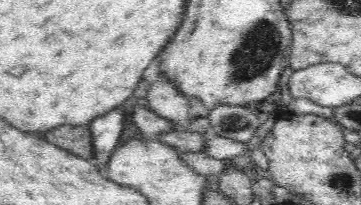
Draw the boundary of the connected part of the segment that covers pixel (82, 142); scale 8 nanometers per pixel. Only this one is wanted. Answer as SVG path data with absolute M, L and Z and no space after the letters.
M80 125L80 127L58 127L52 131L40 133L40 137L50 142L60 149L65 149L82 159L90 159L93 157L93 145L91 131L88 125Z

